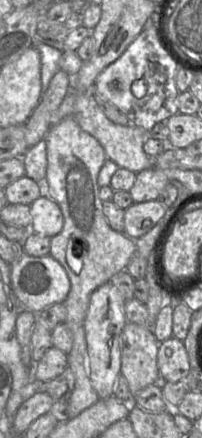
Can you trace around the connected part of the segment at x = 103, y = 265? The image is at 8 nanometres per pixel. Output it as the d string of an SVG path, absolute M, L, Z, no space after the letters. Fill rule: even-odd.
M71 116L63 118L52 126L46 135L45 141L47 147L46 180L49 185L49 193L51 199L59 205L64 218L62 231L50 239L50 256L64 267L71 282L70 292L63 303L67 310L65 323L73 334L73 346L68 353L68 367L72 370L75 377L75 387L71 397L68 399L69 419L73 419L100 399L90 381L84 329L90 296L97 288L110 281L114 275L126 270L129 261L136 251L136 245L135 241L124 233L113 230L104 216L103 201L99 196L98 175L107 160L107 156L99 141L82 130Z

